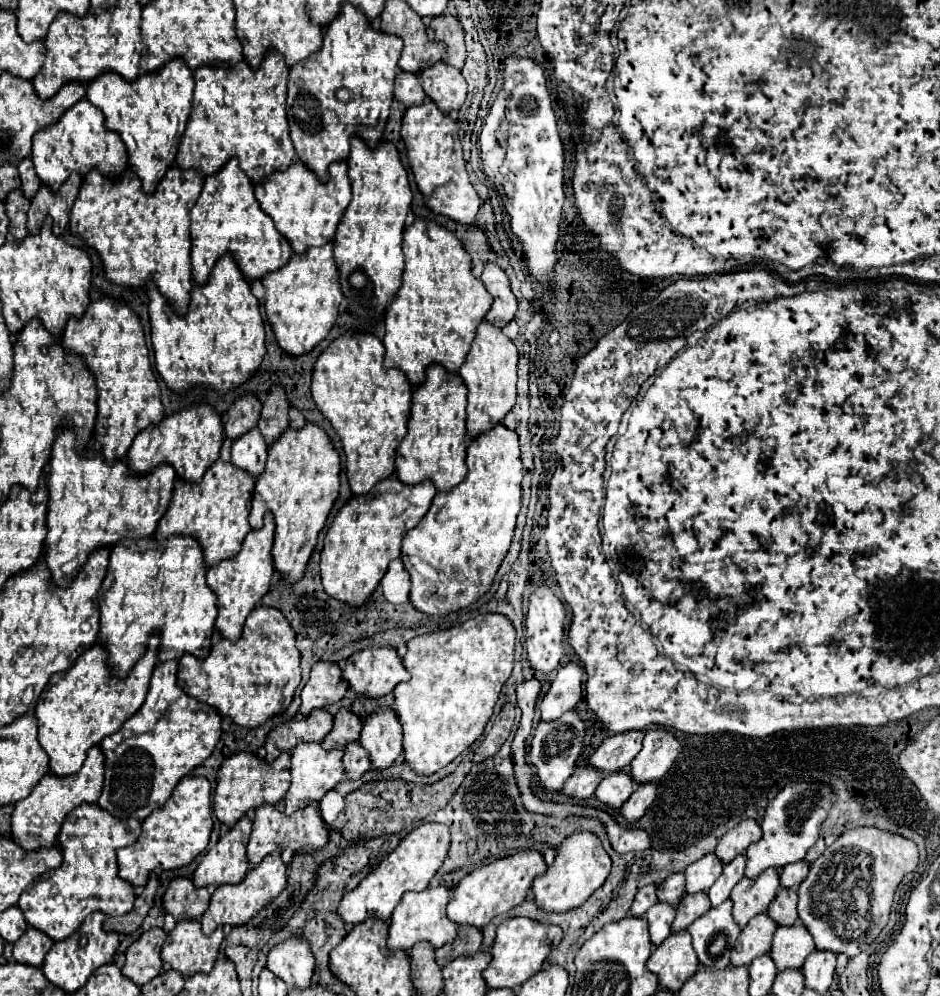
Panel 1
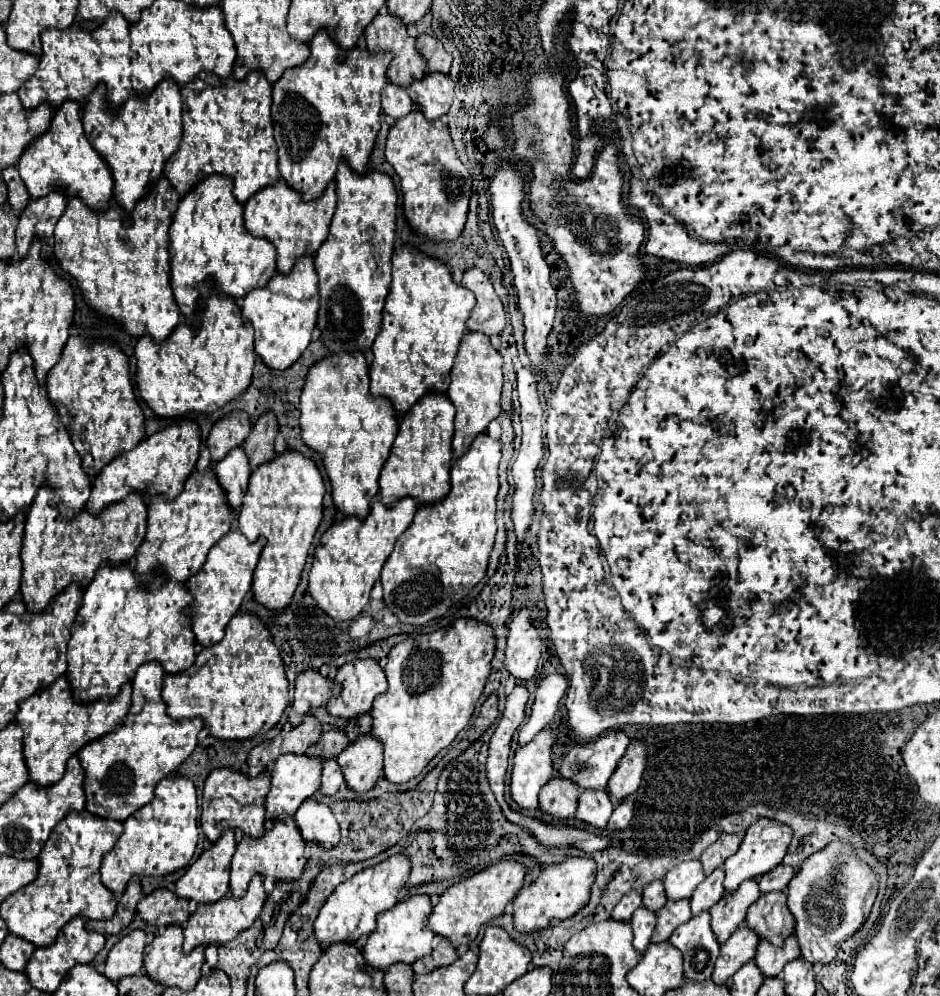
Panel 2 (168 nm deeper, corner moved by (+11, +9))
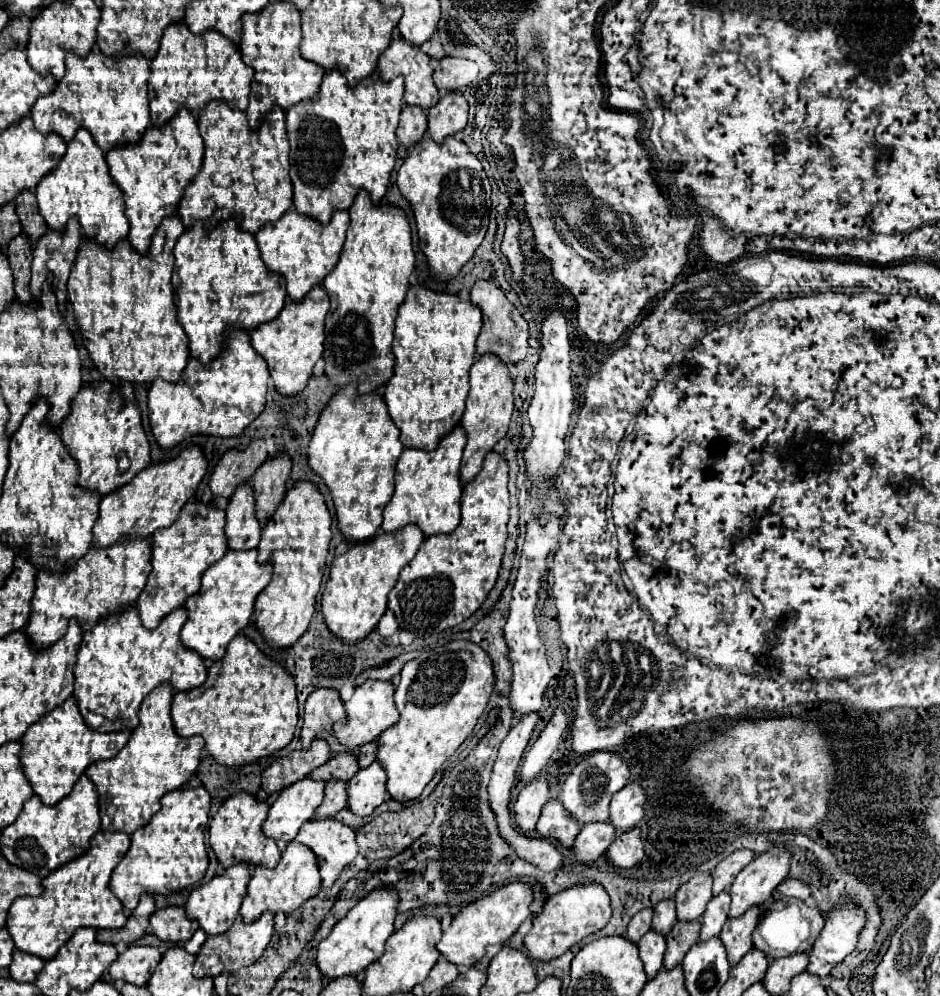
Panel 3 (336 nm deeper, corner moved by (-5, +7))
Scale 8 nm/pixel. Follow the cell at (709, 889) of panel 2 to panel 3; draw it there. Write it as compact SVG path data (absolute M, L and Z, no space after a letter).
M724 890L720 896L714 896L708 906L706 912L702 916L702 930L700 930L700 940L718 936L726 918L728 918L728 906L730 906L730 894L728 890Z

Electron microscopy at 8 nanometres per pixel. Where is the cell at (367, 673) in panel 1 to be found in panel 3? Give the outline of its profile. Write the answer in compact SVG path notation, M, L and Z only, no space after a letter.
M366 680L364 684L360 684L354 692L354 696L346 702L346 722L338 722L332 730L336 734L336 738L354 748L354 746L362 746L366 742L372 742L374 738L378 738L386 728L390 728L392 724L398 722L398 710L394 704L394 692L396 686L388 680Z

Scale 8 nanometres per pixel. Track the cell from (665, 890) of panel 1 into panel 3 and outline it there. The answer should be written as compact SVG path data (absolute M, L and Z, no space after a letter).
M672 898L662 900L654 906L654 920L652 920L652 928L660 934L668 934L672 930L672 926L678 922L676 918L676 902Z

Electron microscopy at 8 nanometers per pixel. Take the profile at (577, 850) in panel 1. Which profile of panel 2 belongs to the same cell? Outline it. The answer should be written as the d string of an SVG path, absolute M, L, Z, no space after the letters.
M568 858L562 864L542 868L538 880L520 890L514 900L514 928L522 934L546 930L578 914L590 900L590 886L596 876L596 862L588 858Z

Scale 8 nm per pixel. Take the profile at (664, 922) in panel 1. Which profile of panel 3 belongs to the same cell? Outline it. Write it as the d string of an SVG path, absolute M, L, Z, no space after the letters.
M650 930L648 934L644 934L644 938L640 938L638 950L640 950L640 958L644 962L644 970L646 970L648 978L654 978L658 974L658 970L662 968L666 936L658 934L656 930Z

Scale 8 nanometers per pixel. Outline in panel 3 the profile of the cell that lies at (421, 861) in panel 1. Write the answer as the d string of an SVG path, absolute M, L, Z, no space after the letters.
M380 886L378 890L372 890L368 892L368 896L360 898L360 902L356 902L356 906L350 908L350 912L334 924L328 938L324 938L318 944L316 962L320 972L332 980L346 974L358 974L368 964L376 962L384 952L386 940L394 934L394 918L398 914L398 900L400 898L396 890L388 890L388 886Z

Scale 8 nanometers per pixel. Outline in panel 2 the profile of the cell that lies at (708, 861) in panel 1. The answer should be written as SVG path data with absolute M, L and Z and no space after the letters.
M688 860L678 864L676 868L672 868L662 884L666 888L666 896L668 900L684 900L684 898L692 898L696 886L704 880L704 872L702 872L702 864L700 860Z

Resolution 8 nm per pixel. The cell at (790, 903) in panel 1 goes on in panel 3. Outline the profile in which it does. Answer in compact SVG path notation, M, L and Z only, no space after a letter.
M776 900L770 910L762 912L760 924L758 924L756 932L752 934L752 938L754 938L754 946L758 950L762 950L770 960L810 950L812 944L814 944L814 940L822 932L824 918L822 918L820 910L814 908L814 926L812 926L812 914L808 914L806 912L808 908L802 908L802 906L804 904L798 902L798 900Z

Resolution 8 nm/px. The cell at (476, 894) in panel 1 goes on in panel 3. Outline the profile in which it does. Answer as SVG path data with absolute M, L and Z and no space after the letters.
M510 882L500 886L498 890L490 892L488 896L482 896L476 902L466 904L452 920L450 928L442 932L442 938L438 942L438 950L448 958L448 962L470 968L470 964L476 964L484 956L484 948L490 944L504 944L518 926L530 916L530 902L534 900L532 886L526 882Z

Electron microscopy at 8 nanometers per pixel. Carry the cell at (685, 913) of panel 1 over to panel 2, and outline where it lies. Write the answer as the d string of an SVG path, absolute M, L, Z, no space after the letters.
M680 900L676 904L668 902L664 908L660 908L656 912L656 916L658 916L658 922L656 922L656 930L652 934L652 942L666 942L680 924L684 924L686 920L692 918L690 900Z

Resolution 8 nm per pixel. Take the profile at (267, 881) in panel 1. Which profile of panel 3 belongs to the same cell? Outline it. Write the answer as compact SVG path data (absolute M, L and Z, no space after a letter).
M264 912L256 922L244 922L240 916L232 924L232 930L226 930L224 934L216 934L216 938L206 938L202 944L200 952L196 954L196 964L194 964L194 976L218 976L220 972L236 972L242 966L254 964L264 948L268 946L270 938L274 934L274 914Z

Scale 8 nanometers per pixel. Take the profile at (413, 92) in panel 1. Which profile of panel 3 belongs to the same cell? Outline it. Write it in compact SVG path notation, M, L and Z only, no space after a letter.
M402 104L402 114L400 114L400 126L396 130L398 140L410 148L416 142L420 142L420 138L426 134L426 112L420 110L418 106L408 106Z

